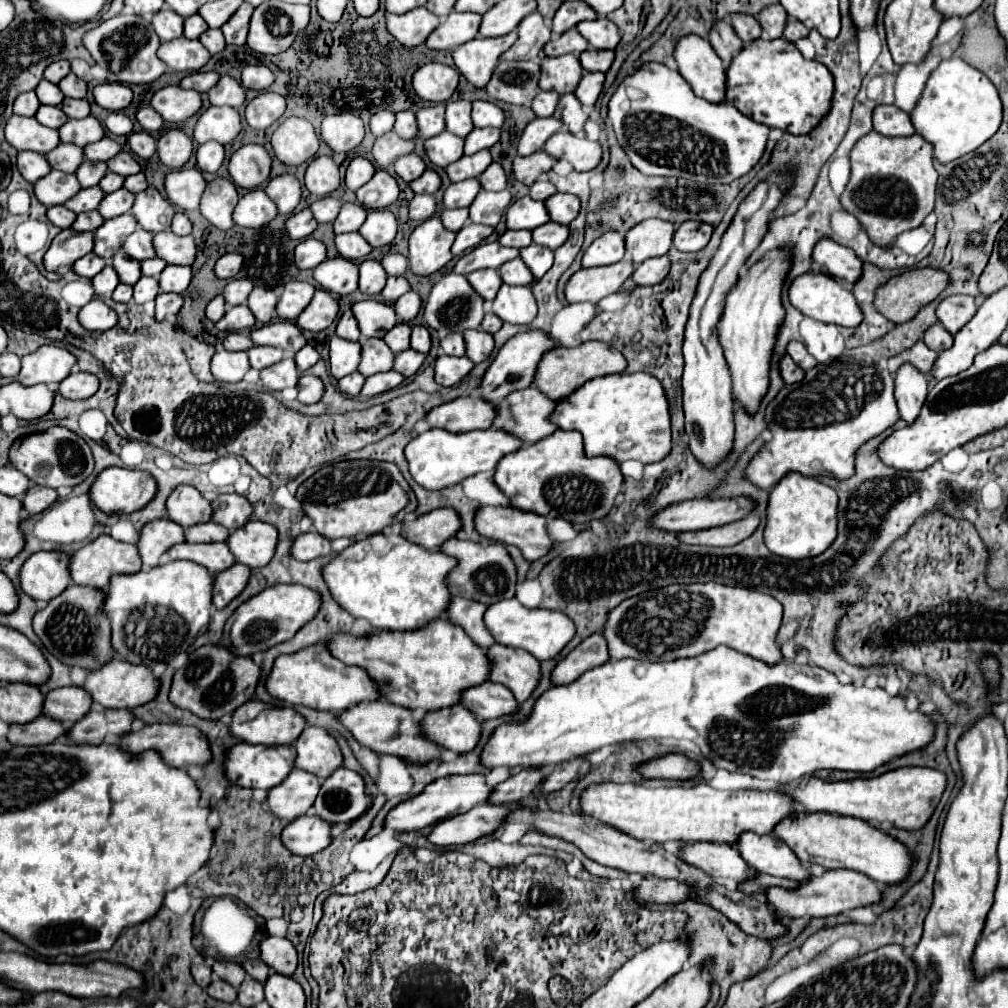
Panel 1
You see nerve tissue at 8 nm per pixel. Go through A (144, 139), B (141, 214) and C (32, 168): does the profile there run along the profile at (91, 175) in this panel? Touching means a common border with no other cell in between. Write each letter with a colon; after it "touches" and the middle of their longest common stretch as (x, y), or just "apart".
A: apart
B: apart
C: apart

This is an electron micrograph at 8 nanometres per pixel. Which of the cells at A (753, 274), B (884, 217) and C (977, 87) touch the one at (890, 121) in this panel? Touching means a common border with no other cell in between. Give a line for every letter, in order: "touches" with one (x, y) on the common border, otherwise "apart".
A: apart
B: touches (891, 136)
C: touches (911, 123)

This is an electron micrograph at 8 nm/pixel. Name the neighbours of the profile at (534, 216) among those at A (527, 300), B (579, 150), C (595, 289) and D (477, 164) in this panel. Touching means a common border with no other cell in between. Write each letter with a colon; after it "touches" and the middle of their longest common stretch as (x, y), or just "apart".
A: apart
B: apart
C: apart
D: apart

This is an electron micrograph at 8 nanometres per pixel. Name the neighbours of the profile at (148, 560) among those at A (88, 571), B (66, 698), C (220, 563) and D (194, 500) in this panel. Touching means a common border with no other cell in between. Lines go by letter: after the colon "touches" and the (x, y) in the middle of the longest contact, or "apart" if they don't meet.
A: touches (139, 555)
B: apart
C: touches (172, 545)
D: touches (174, 522)

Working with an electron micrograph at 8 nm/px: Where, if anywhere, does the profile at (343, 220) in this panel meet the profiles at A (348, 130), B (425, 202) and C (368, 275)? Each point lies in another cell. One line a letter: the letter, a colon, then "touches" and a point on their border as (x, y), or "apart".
A: apart
B: apart
C: apart

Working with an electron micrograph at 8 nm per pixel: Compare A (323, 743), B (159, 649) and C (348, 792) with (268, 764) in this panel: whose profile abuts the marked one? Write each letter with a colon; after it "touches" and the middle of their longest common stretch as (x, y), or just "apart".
A: touches (295, 755)
B: apart
C: apart

